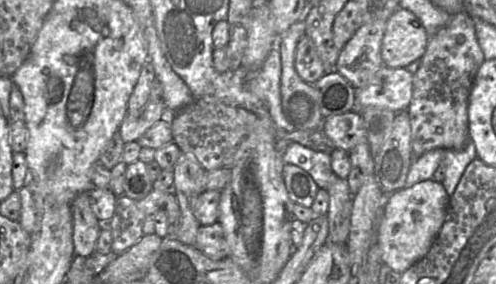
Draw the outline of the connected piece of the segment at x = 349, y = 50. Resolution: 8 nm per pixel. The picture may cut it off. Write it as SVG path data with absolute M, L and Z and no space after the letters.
M376 20L361 26L340 51L335 70L355 88L367 86L384 66L382 39L387 20Z

